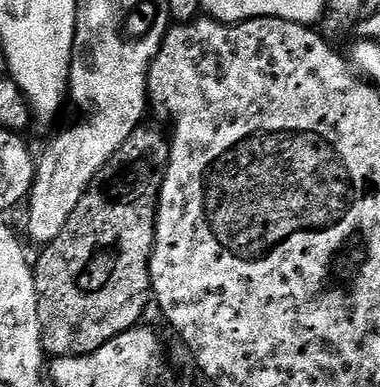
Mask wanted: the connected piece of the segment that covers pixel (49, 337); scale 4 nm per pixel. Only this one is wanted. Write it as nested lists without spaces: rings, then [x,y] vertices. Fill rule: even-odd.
[[[148,125],[136,127],[131,133],[131,137],[127,137],[127,141],[123,145],[119,145],[119,149],[111,157],[111,161],[107,161],[107,165],[103,165],[103,169],[99,169],[99,173],[95,173],[91,185],[83,193],[83,197],[79,197],[79,205],[75,205],[75,213],[71,213],[67,225],[63,225],[63,233],[59,233],[59,237],[55,237],[55,241],[46,243],[40,248],[41,256],[35,259],[33,276],[35,277],[35,293],[37,294],[37,304],[39,305],[41,340],[46,352],[50,356],[90,355],[91,353],[95,353],[95,349],[107,345],[107,341],[111,341],[115,337],[127,333],[132,327],[136,327],[142,322],[141,314],[145,311],[145,298],[148,300],[151,295],[149,258],[153,252],[153,242],[155,241],[157,196],[161,194],[161,176],[165,174],[165,167],[168,164],[169,139],[166,132],[164,135],[163,132],[156,131],[155,128],[148,127]]]

